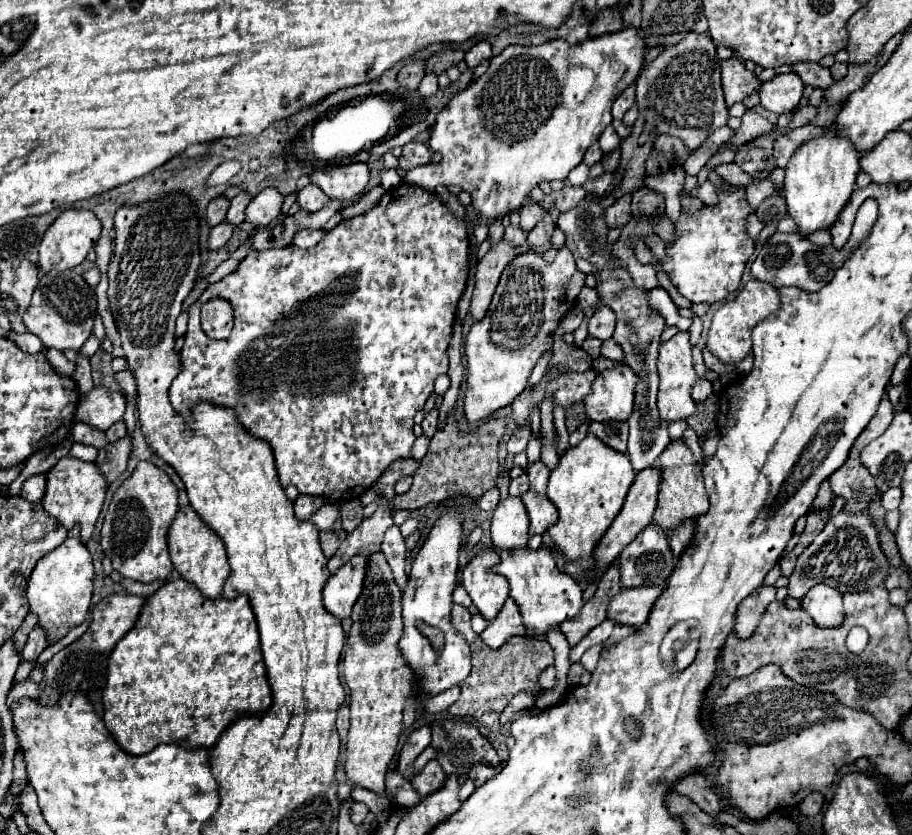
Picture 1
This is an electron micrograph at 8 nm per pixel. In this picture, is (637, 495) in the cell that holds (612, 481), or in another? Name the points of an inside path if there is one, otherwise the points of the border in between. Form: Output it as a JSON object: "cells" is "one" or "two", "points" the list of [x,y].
{"cells":"two","points":[[603,539],[604,534],[611,528],[612,522],[620,513],[628,490],[634,483],[637,473]]}

